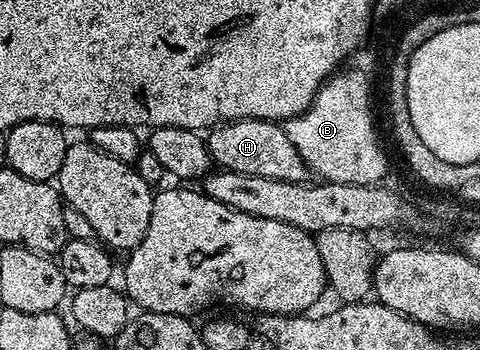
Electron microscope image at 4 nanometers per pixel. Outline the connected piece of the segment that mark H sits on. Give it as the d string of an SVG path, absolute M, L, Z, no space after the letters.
M259 119L226 121L208 130L207 144L212 162L230 173L242 173L248 177L275 179L296 185L310 180L310 166L295 147L295 143L287 139L284 124L276 121Z

